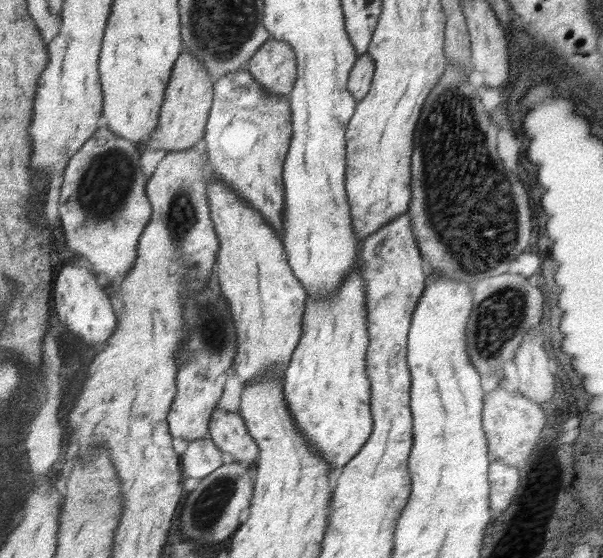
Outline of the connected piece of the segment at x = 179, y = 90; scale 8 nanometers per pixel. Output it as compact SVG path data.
M184 46L180 56L176 59L168 86L165 90L164 102L156 121L154 131L148 137L150 150L164 150L164 152L182 152L192 148L194 144L201 144L205 133L207 115L213 101L213 80Z

